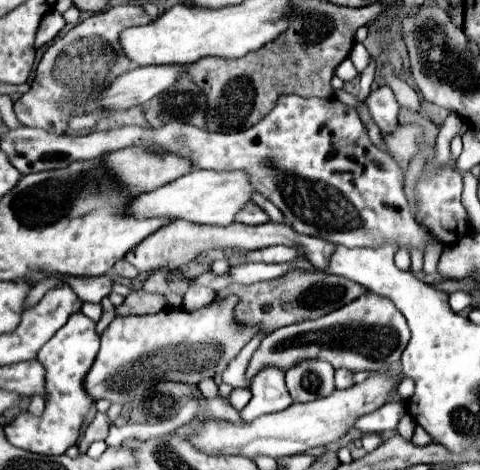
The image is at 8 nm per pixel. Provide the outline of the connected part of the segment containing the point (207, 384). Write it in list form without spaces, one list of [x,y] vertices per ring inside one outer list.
[[[213,377],[204,378],[199,384],[198,388],[202,390],[202,394],[206,396],[206,398],[216,398],[221,397],[219,395],[218,386],[214,381]]]

